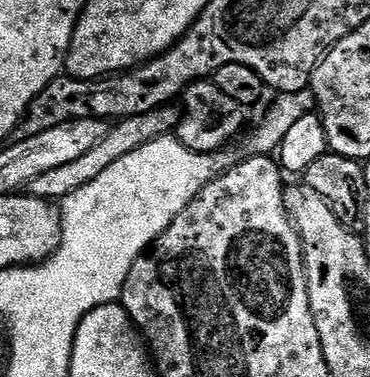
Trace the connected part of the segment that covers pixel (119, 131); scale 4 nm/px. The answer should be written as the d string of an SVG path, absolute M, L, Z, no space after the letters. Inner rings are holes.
M166 106L147 114L135 114L125 120L117 120L106 131L105 136L99 138L99 142L95 142L95 146L91 146L91 150L87 150L87 154L75 158L75 162L66 162L63 166L55 166L55 170L43 170L43 174L39 174L39 178L31 178L31 182L27 185L28 195L50 202L64 200L67 194L79 190L79 186L87 186L87 182L95 182L95 178L99 178L99 174L103 174L103 170L107 170L107 166L111 166L111 162L117 162L123 154L129 154L131 150L135 150L159 136L170 135L177 127L178 115L176 107Z

